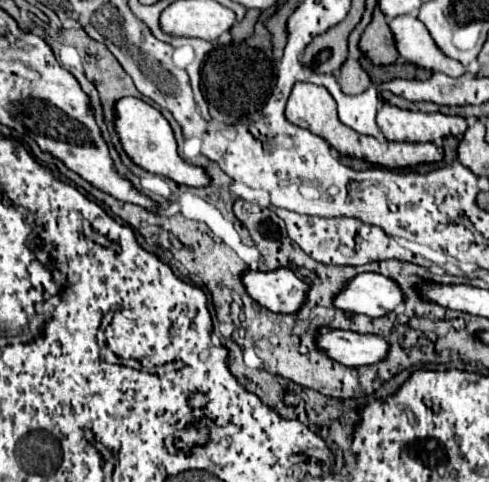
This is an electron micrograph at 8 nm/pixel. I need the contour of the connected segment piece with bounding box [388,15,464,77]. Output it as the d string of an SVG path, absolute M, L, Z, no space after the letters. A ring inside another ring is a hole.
M400 15L388 21L394 47L398 51L398 57L406 63L444 73L448 77L458 77L464 73L464 67L446 57L430 39L426 27L414 17L414 15Z

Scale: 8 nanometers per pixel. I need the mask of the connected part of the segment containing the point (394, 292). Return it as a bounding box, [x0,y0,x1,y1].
[334,273,402,317]

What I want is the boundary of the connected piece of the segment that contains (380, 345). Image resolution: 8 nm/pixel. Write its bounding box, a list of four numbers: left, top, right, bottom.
[314,327,388,367]

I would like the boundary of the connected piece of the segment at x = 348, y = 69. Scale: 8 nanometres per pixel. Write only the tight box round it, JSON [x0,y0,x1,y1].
[336,41,370,95]

